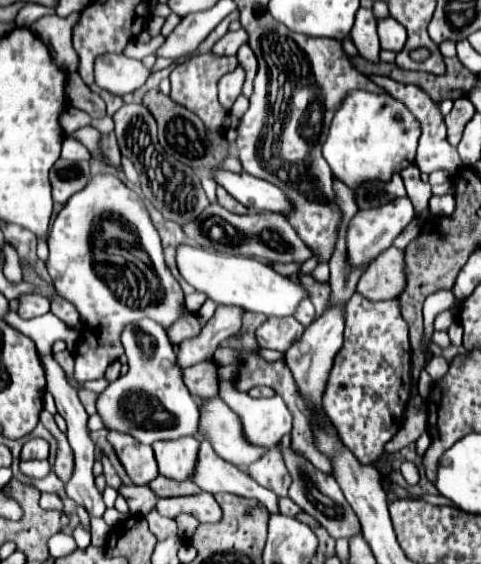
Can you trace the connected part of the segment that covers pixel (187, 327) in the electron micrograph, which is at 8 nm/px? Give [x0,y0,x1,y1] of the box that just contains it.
[167,313,201,343]

